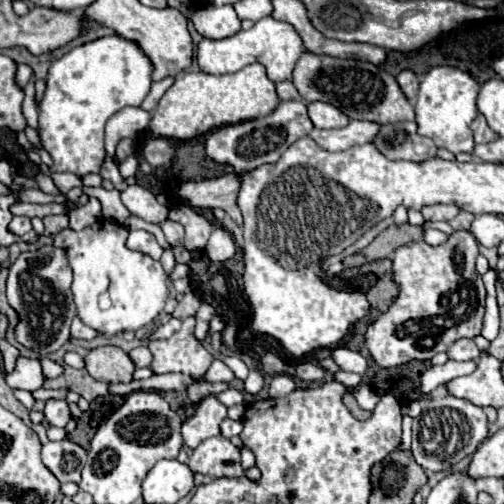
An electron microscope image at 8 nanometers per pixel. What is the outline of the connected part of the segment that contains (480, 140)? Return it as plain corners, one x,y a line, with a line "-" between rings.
481,114
473,120
471,130
473,130
473,136
475,136
475,142
477,142
477,144
487,144
487,142
493,142
493,140
499,138
499,136
487,126
487,122
485,122
485,118
483,118

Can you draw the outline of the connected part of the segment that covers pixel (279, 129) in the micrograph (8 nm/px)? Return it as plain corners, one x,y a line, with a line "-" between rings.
291,100
291,102
281,102
275,108
275,112
271,112
269,116
223,126
223,128
215,130
207,138
205,148
207,148
209,158
213,158
215,162
221,162
221,164
231,164
235,168
235,172
241,174
241,172
253,170
265,162
277,162
277,158
281,158
281,154
293,142
307,138
311,130
313,130
313,124
309,122
307,106
303,102

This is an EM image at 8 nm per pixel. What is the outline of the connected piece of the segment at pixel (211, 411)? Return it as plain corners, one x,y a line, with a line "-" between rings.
207,394
195,404
195,414
183,424
185,446
195,450
203,440
219,436
219,424
225,420
227,408
217,400
217,394

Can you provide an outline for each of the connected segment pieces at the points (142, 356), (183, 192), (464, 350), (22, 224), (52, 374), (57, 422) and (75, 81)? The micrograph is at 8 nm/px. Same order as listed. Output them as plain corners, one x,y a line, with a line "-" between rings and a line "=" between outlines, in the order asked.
137,346
129,352
129,358
133,360
133,364
137,368
143,368
143,366
149,366
151,364
151,352
147,346
=
225,174
213,180
185,180
179,188
179,196
191,208
223,208
237,226
243,226
235,200
239,186
237,174
=
461,338
461,340
453,342
453,346
447,350
447,354
451,360
477,360
481,352
473,340
=
15,216
13,222
9,224
9,228
11,228
11,232
15,232
15,234
21,236
23,232
27,232
31,228
31,220
29,218
23,218
23,216
=
43,358
43,360
41,360
41,366
43,366
43,376
45,376
45,378
57,378
57,376
63,374
63,366
57,364
55,360
=
49,400
43,414
45,414
45,420
49,422
49,426
57,426
57,428
63,428
71,420
69,406
65,400
59,400
59,402
=
117,34
81,44
69,50
63,58
55,60
49,68
47,90
39,104
39,110
41,110
39,136
41,136
43,148
53,158
51,172
73,172
79,178
87,174
97,174
105,158
105,146
103,146
105,122
125,106
141,106
141,102
151,90
151,82
153,82
151,74
153,74
153,64
145,56
145,52
137,46
137,42

